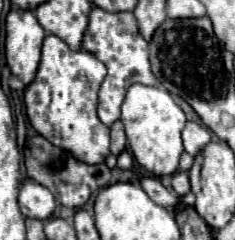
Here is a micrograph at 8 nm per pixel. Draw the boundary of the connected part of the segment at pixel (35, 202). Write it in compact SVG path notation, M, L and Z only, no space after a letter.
M24 179L18 193L20 211L32 219L48 219L56 207L54 195L32 179Z

